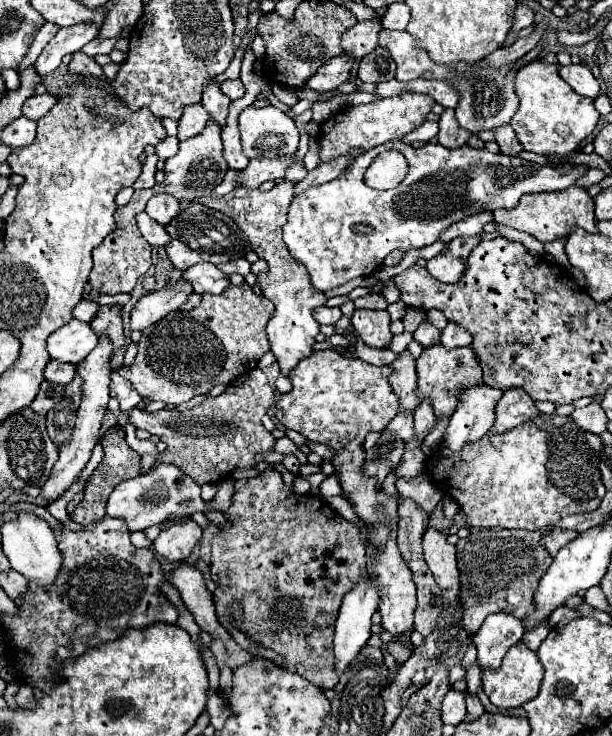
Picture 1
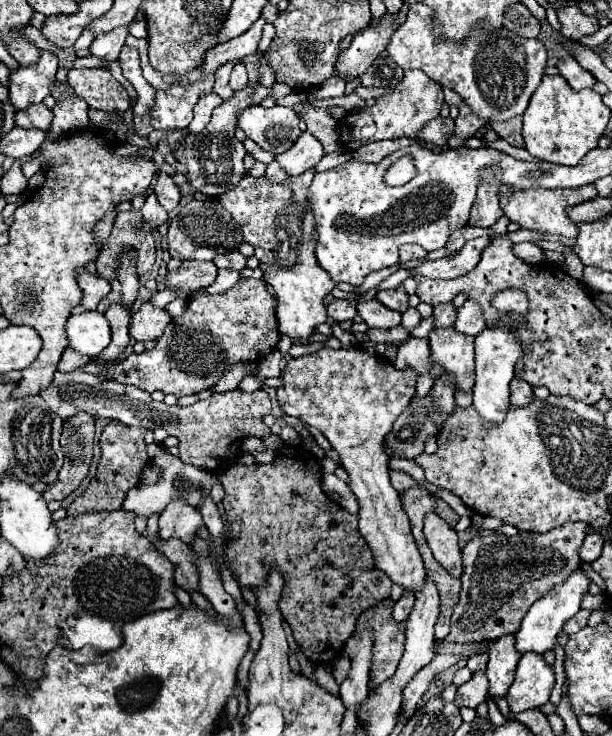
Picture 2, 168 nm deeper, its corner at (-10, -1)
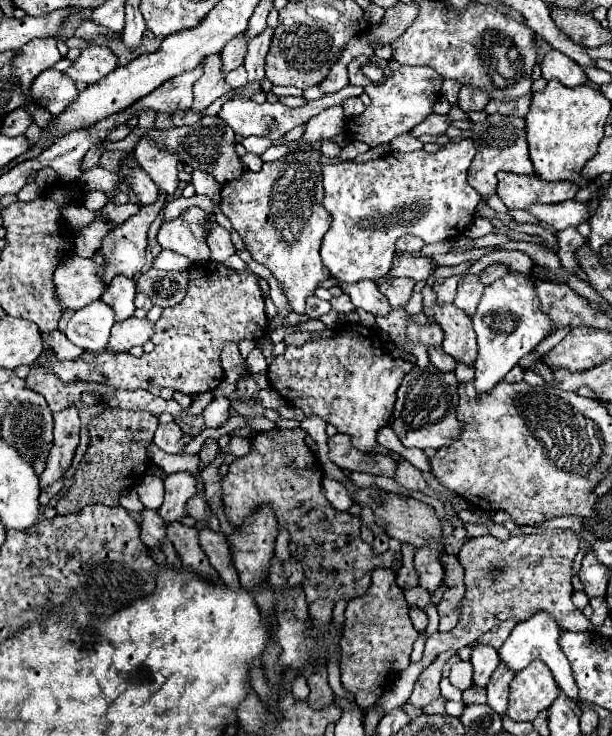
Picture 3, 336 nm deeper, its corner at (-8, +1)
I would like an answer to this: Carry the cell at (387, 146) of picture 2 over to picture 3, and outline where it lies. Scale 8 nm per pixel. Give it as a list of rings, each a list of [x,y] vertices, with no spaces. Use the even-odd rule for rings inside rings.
[[[430,114],[420,126],[416,126],[412,130],[412,134],[418,138],[422,134],[434,134],[434,136],[440,136],[446,132],[446,128],[450,126],[450,118],[444,116],[444,114]]]

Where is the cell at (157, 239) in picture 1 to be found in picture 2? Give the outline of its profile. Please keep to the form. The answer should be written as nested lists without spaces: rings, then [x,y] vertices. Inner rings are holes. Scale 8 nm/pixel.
[[[148,194],[146,202],[142,206],[142,216],[154,230],[168,224],[168,214],[162,210],[162,206],[158,206],[158,200],[156,200],[154,194]]]

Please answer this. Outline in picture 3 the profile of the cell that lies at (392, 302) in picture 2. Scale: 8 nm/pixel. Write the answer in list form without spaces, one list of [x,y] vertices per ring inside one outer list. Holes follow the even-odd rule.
[[[390,278],[390,280],[384,280],[378,288],[388,298],[392,308],[400,308],[400,306],[406,306],[406,302],[410,300],[414,284],[416,282],[412,278]]]

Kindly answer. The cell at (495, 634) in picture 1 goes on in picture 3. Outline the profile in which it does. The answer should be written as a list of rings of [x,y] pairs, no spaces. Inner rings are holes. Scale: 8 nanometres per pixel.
[[[498,666],[486,686],[486,690],[488,690],[486,704],[498,714],[506,714],[506,710],[508,710],[508,686],[510,686],[512,678],[514,678],[514,674],[508,672],[508,668]]]

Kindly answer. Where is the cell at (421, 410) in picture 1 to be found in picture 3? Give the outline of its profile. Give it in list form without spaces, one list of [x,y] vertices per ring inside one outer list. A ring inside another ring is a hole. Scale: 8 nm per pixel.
[[[432,346],[428,348],[428,356],[430,356],[430,362],[436,364],[436,368],[444,370],[444,372],[454,372],[454,366],[456,366],[456,360],[452,356],[448,356],[442,346]]]

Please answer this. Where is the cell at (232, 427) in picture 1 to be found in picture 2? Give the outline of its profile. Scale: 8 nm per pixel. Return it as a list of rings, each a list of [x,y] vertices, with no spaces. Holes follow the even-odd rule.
[[[56,372],[52,384],[46,390],[42,390],[40,396],[46,400],[48,408],[64,420],[84,410],[90,412],[92,416],[120,420],[128,426],[138,426],[146,430],[164,428],[168,430],[170,436],[176,436],[180,440],[178,450],[182,462],[194,464],[214,474],[220,474],[238,460],[240,442],[244,438],[250,436],[266,438],[272,434],[272,430],[262,420],[266,414],[270,414],[270,406],[272,406],[270,394],[266,390],[256,390],[252,394],[246,394],[242,390],[212,394],[206,400],[198,400],[192,406],[180,408],[180,406],[166,406],[164,402],[154,402],[148,392],[138,390],[136,386],[120,384],[116,380],[100,382],[94,374],[86,374],[86,372],[78,372],[78,374]]]

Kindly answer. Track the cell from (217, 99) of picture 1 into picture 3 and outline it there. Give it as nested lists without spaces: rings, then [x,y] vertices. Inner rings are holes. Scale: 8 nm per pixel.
[[[242,32],[240,36],[232,38],[224,50],[222,50],[222,60],[224,60],[224,72],[230,72],[238,66],[242,66],[246,56],[246,32]]]

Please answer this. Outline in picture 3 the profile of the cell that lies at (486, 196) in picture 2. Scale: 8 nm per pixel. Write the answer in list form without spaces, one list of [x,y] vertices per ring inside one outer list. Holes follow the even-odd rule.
[[[492,114],[484,122],[472,124],[470,138],[474,140],[476,146],[476,156],[470,164],[468,170],[468,182],[472,188],[484,198],[494,194],[494,184],[496,184],[496,172],[498,170],[510,170],[516,174],[534,174],[532,162],[528,158],[528,142],[526,142],[526,122],[524,118],[518,116],[502,116],[502,114]]]

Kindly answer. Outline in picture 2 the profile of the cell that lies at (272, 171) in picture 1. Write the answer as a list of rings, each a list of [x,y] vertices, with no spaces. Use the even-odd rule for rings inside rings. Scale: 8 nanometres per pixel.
[[[302,132],[302,136],[294,142],[294,146],[284,154],[278,154],[274,160],[284,168],[288,176],[300,176],[314,164],[318,164],[322,156],[324,156],[322,144],[312,134]]]

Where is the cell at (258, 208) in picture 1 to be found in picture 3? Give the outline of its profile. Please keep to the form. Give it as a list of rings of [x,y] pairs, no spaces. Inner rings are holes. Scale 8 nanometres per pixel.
[[[288,152],[276,162],[264,162],[260,172],[244,170],[236,180],[222,186],[222,214],[240,234],[252,258],[274,274],[292,310],[304,314],[306,298],[330,272],[320,260],[320,242],[330,228],[330,216],[322,206],[320,152]]]

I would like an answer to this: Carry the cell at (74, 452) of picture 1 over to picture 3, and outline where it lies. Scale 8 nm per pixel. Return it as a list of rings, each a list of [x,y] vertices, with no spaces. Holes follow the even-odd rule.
[[[116,276],[116,280],[112,280],[104,294],[102,294],[102,300],[114,308],[116,312],[116,322],[122,322],[126,318],[130,318],[134,314],[134,278],[128,278],[128,276]]]

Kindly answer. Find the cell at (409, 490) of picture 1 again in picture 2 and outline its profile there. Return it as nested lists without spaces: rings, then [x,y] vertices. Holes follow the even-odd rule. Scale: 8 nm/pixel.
[[[390,472],[390,480],[392,480],[392,486],[398,490],[398,492],[404,492],[404,490],[408,490],[408,488],[422,488],[422,484],[420,482],[416,482],[412,476],[408,476],[408,474],[402,474],[402,472]]]

